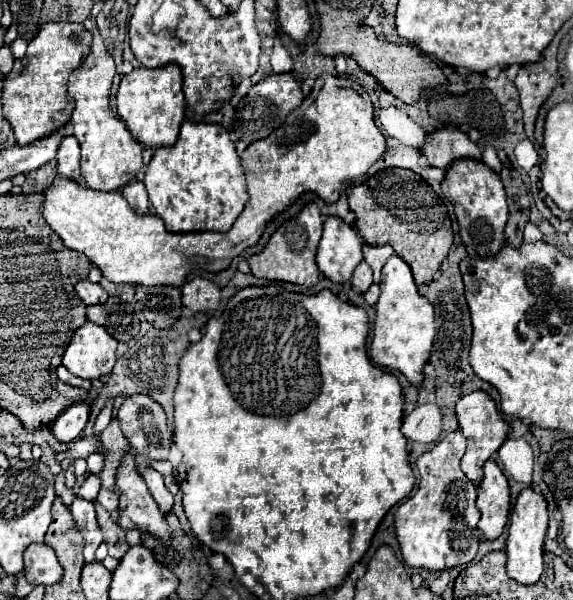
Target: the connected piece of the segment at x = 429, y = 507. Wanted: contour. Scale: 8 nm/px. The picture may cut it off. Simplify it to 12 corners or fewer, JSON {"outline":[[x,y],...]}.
{"outline":[[454,430],[416,460],[418,492],[394,514],[408,566],[468,566],[476,484]]}

